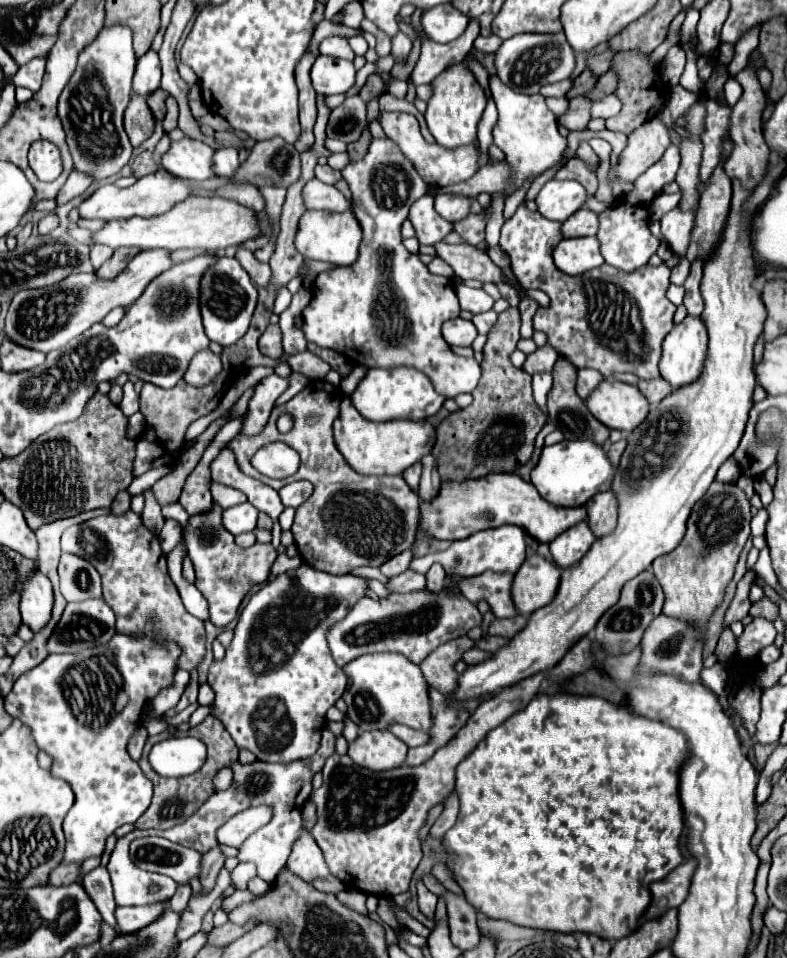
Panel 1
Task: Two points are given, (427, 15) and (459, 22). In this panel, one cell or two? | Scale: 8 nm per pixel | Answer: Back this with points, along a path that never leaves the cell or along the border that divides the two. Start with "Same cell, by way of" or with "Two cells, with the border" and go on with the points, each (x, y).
Same cell, by way of (428, 20), (436, 32)

